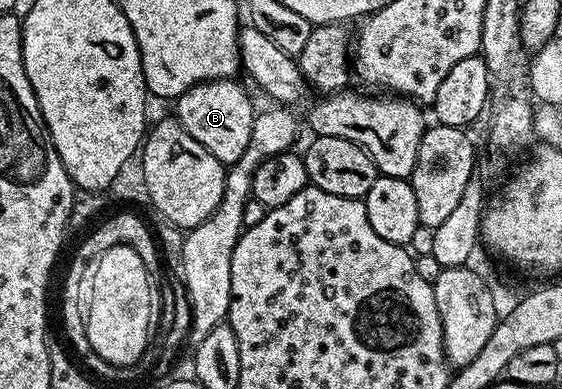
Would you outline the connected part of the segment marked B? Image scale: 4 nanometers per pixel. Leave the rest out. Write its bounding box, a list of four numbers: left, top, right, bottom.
[174,79,257,167]

